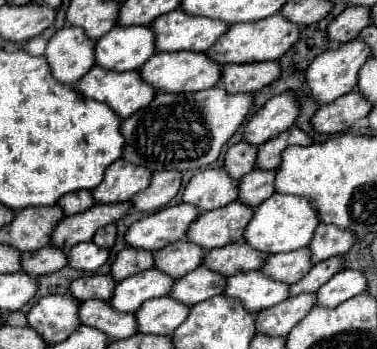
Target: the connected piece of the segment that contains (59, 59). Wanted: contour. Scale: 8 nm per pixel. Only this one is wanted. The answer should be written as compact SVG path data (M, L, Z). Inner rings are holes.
M66 26L58 30L48 46L46 58L56 80L72 86L76 84L96 62L94 62L96 40L88 38L78 26Z

